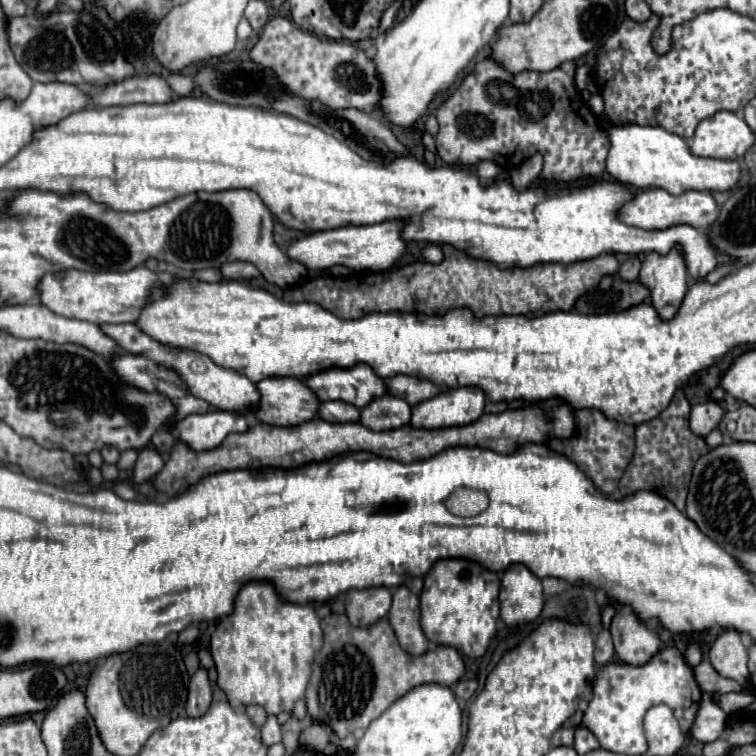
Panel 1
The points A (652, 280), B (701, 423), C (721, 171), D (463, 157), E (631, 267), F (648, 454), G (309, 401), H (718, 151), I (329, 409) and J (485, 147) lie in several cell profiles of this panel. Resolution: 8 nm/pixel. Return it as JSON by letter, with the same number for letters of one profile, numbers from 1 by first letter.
{"A":1,"B":2,"C":3,"D":4,"E":5,"F":6,"G":7,"H":8,"I":9,"J":4}

